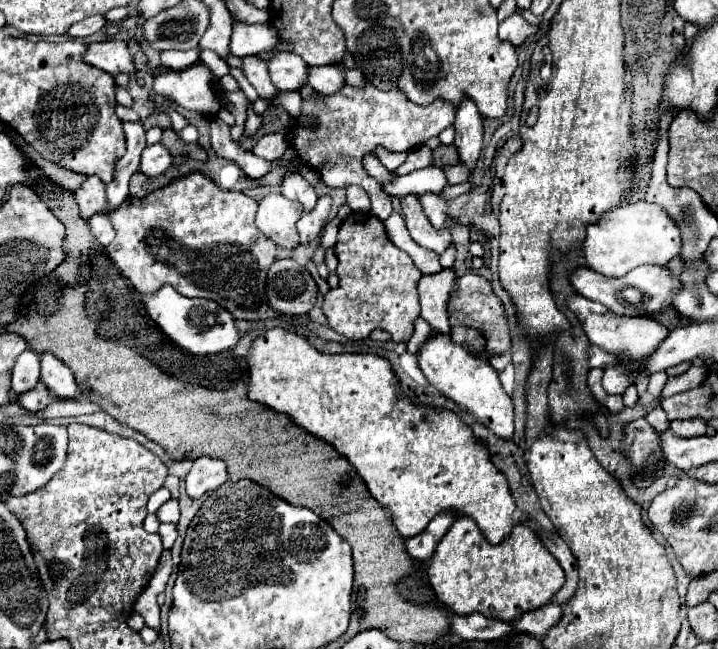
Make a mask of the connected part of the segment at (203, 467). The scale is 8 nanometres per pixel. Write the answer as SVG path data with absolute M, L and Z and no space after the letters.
M207 456L197 458L193 462L191 472L185 478L189 498L201 498L203 494L217 490L225 482L227 482L225 462L213 460L213 458L207 458Z

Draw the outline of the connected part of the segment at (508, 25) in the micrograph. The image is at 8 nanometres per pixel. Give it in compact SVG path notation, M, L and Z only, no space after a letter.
M513 14L499 24L499 38L511 42L513 46L521 46L529 36L537 34L537 26L531 26L523 16Z

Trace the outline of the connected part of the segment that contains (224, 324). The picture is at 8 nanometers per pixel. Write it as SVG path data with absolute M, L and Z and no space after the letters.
M165 284L165 286L161 286L159 292L141 296L141 302L143 302L149 318L155 320L155 324L175 344L189 350L191 354L217 354L217 352L233 348L239 340L239 332L235 328L233 316L213 300L185 298L173 286Z

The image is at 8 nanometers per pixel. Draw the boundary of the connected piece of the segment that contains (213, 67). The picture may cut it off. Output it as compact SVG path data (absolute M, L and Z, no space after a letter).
M201 50L201 62L217 76L217 78L223 78L229 74L229 66L225 64L225 60L221 60L215 52L211 50Z

